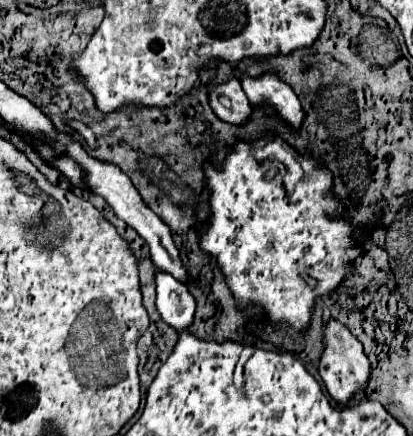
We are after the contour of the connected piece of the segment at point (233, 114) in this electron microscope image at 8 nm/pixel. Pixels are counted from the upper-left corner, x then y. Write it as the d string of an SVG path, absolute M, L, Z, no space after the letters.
M230 79L228 83L214 87L210 93L210 107L222 121L232 125L244 125L252 115L250 101L238 79Z

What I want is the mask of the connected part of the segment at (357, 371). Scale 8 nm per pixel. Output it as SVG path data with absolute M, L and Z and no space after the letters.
M328 319L324 321L324 335L322 335L322 343L324 343L324 351L320 355L320 365L318 365L318 373L328 389L328 393L338 401L338 403L346 403L358 389L364 387L364 383L370 377L370 363L368 357L362 349L362 343L348 331L346 325L338 323L336 319Z

